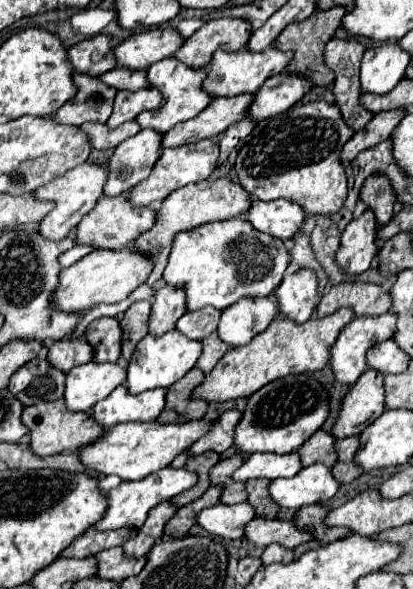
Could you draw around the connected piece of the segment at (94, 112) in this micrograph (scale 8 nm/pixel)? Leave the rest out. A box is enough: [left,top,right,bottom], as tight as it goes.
[54,73,116,125]

